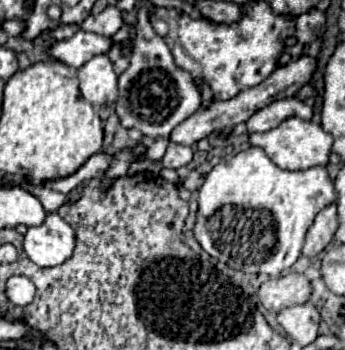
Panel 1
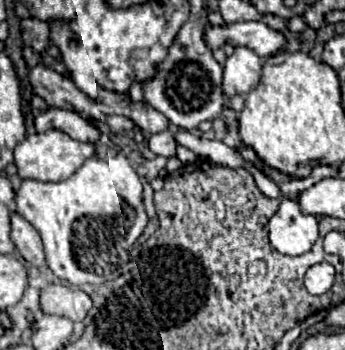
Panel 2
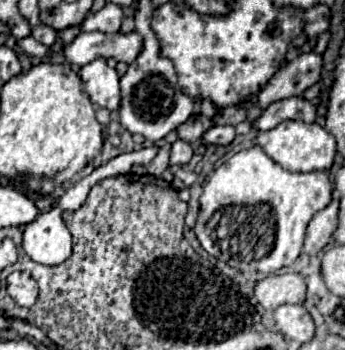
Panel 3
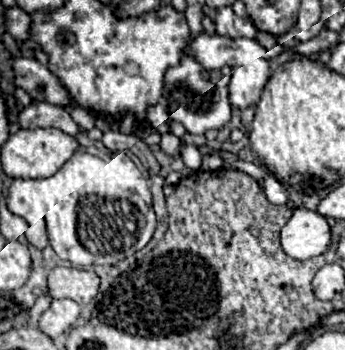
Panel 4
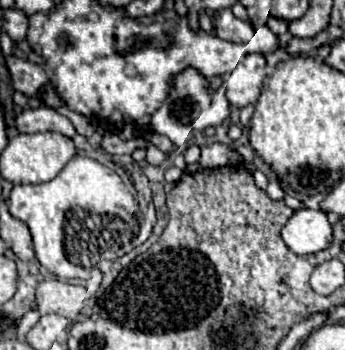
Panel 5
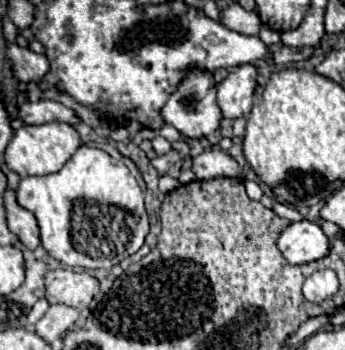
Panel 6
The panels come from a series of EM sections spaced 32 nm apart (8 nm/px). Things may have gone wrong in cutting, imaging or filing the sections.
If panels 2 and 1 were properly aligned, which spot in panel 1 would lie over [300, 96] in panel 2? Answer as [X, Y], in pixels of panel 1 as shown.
[41, 107]

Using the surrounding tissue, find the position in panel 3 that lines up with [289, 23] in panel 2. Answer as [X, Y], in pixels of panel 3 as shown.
[52, 34]

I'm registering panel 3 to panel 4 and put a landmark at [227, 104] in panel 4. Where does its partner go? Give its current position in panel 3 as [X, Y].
[124, 109]

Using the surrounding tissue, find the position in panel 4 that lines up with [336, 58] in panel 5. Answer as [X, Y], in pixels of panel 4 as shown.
[336, 62]

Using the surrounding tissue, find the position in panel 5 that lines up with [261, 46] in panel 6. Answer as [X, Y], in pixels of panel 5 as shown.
[268, 37]

